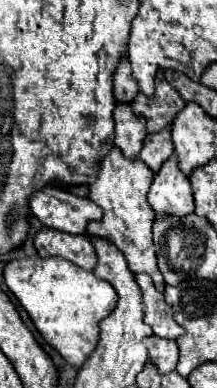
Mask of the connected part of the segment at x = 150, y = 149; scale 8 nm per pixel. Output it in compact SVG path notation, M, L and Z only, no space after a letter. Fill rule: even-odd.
M167 125L163 131L147 135L143 141L143 151L139 153L139 159L143 159L153 173L157 173L165 159L173 155L173 141L171 141L171 127Z

